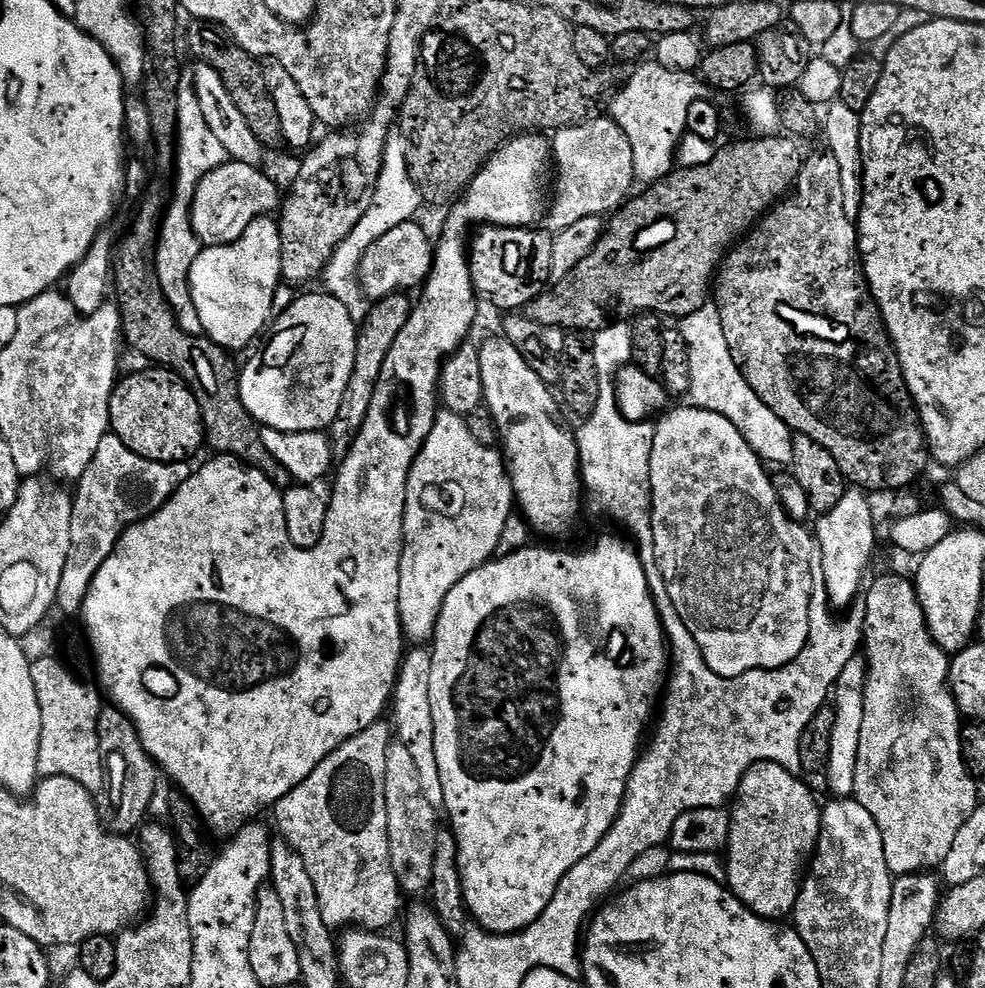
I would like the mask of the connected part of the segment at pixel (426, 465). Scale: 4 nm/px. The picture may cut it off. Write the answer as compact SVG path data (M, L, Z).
M441 411L412 463L406 486L404 549L400 559L400 627L409 641L433 639L446 596L466 574L478 570L497 555L502 530L506 530L506 522L513 514L512 480L503 455L496 448L481 446L470 435L463 415Z

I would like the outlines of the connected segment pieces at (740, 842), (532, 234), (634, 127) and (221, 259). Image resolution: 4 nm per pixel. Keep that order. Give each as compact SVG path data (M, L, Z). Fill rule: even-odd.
M774 762L750 766L736 791L726 849L727 887L765 920L780 922L796 911L800 885L820 837L822 808L816 800L817 793L797 773Z
M484 226L470 240L472 280L477 293L496 308L524 310L549 287L552 280L552 241L547 231L531 228Z
M655 60L645 61L632 71L626 86L617 91L608 112L630 140L637 181L656 183L675 169L679 146L687 133L690 106L695 101L711 99L714 92L697 73L673 72Z
M258 218L250 224L246 234L238 238L238 242L226 246L214 246L204 248L203 253L194 262L190 270L190 290L193 294L193 302L204 327L203 335L213 340L220 348L228 349L229 353L237 354L264 327L269 327L273 319L272 303L276 300L276 291L282 285L282 238L280 237L280 225L272 218Z

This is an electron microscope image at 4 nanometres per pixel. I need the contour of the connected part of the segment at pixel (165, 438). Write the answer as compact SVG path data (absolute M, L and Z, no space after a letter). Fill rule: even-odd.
M148 366L145 372L136 372L133 376L128 376L125 380L123 377L119 381L116 389L112 391L110 428L114 435L122 438L127 448L134 450L134 454L163 464L183 464L191 461L191 456L206 444L204 419L187 382L172 369L159 366Z

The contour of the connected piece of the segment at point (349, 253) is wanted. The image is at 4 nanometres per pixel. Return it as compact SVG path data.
M395 128L388 133L384 151L384 169L381 170L375 187L376 201L372 203L362 222L358 222L352 233L338 246L338 250L334 250L332 261L326 266L322 277L323 291L329 296L338 298L338 302L342 302L342 306L346 306L356 318L363 317L366 312L366 299L358 279L364 252L388 230L394 229L394 226L411 221L416 216L415 212L422 208L421 194L416 188L416 183L412 181L408 169L409 148L409 140L401 129Z

